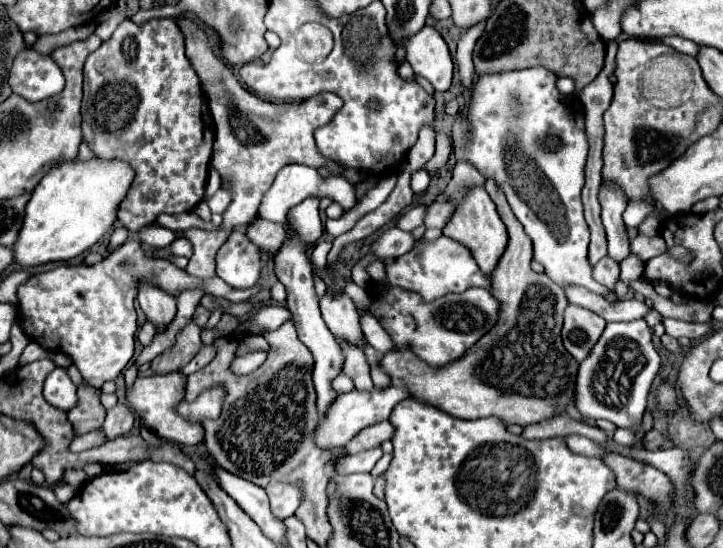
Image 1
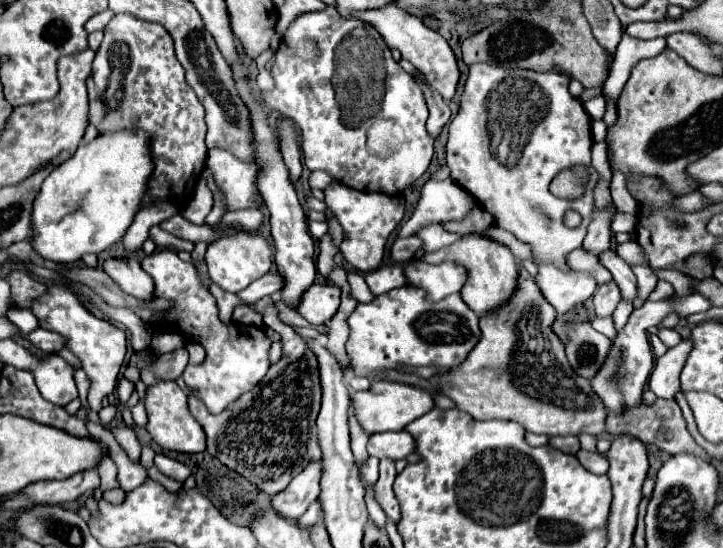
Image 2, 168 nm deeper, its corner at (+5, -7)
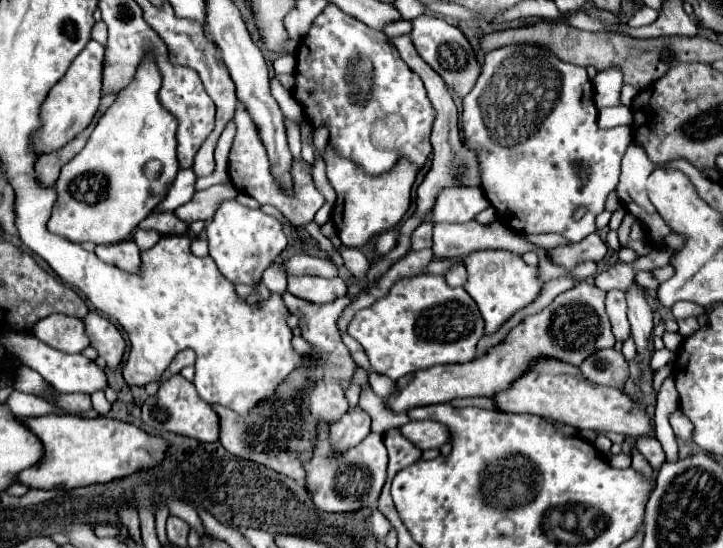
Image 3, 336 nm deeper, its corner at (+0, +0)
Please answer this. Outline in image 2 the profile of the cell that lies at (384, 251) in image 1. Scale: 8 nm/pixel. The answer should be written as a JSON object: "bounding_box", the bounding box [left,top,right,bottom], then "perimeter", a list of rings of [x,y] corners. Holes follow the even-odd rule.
{"bounding_box":[392,236,422,262],"perimeter":[[[410,236],[410,238],[398,238],[392,244],[392,258],[396,262],[408,262],[414,258],[416,250],[422,246],[422,240],[418,236]]]}

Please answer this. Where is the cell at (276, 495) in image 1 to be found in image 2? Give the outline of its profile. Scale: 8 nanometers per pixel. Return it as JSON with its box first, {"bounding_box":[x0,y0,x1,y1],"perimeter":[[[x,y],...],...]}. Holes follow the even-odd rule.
{"bounding_box":[274,460,322,518],"perimeter":[[[322,460],[310,462],[286,490],[274,496],[276,510],[288,518],[300,518],[306,508],[320,496],[320,478],[322,478]]]}

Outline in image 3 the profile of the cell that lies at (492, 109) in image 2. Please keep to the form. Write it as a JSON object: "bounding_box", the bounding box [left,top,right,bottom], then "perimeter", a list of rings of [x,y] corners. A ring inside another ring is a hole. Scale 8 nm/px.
{"bounding_box":[461,45,633,243],"perimeter":[[[507,45],[485,55],[485,63],[475,87],[463,97],[461,127],[465,147],[477,153],[481,167],[481,187],[489,203],[495,207],[499,221],[523,235],[559,233],[573,243],[597,229],[595,217],[603,211],[607,195],[617,189],[621,157],[627,145],[633,141],[629,127],[617,127],[609,131],[597,127],[593,83],[589,81],[583,67],[561,63],[545,47],[533,45]],[[577,159],[585,159],[591,169],[587,183],[577,177]],[[579,205],[587,207],[587,215],[581,221],[573,221],[573,211]]]}

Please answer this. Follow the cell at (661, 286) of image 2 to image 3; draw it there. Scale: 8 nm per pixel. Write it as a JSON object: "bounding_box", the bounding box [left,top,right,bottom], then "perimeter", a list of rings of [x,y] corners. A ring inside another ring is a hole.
{"bounding_box":[634,271,660,290],"perimeter":[[[636,271],[634,280],[646,289],[657,290],[660,285],[650,271]]]}

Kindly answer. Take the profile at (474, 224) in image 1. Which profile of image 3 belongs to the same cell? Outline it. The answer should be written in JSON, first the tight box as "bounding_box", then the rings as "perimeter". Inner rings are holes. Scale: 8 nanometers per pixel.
{"bounding_box":[463,249,541,333],"perimeter":[[[487,249],[487,251],[477,251],[477,253],[467,253],[463,257],[463,265],[469,273],[469,279],[463,287],[473,297],[473,301],[479,305],[479,311],[485,319],[487,333],[497,331],[513,313],[521,311],[531,301],[535,301],[535,297],[541,289],[541,281],[537,277],[539,275],[537,267],[527,265],[521,259],[521,255],[515,255],[509,251]]]}

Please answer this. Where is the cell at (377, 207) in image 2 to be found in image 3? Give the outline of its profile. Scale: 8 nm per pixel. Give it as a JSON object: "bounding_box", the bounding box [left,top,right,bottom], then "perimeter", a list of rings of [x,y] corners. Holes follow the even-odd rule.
{"bounding_box":[325,147,415,247],"perimeter":[[[327,147],[325,163],[327,179],[337,193],[337,203],[333,207],[333,223],[345,247],[363,247],[383,231],[389,231],[401,223],[403,215],[411,205],[411,187],[415,181],[415,167],[409,161],[399,161],[397,167],[389,173],[369,177],[355,163],[337,157],[333,149]]]}

